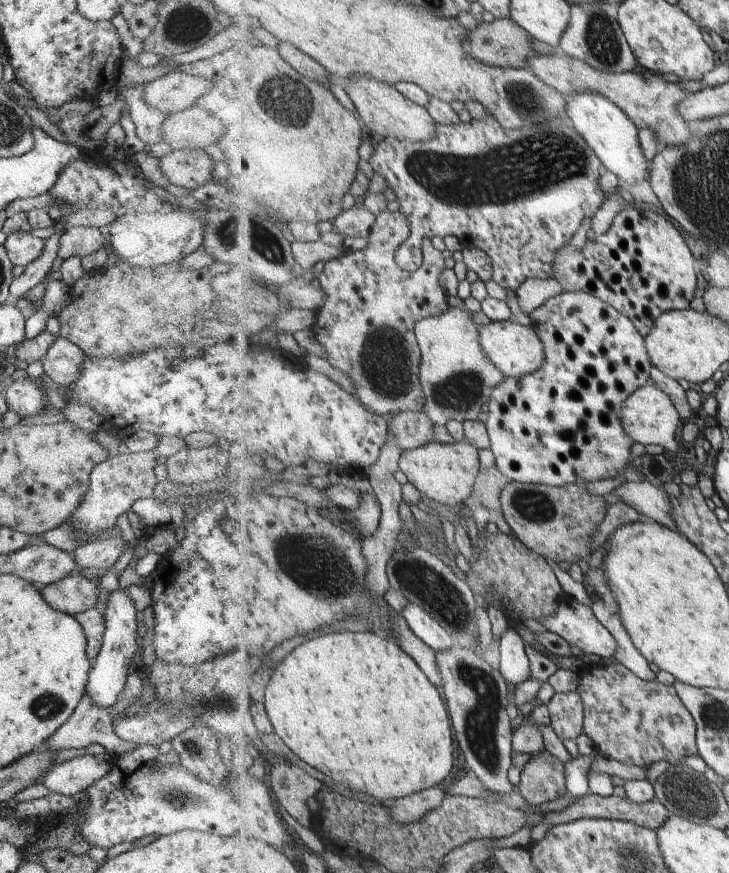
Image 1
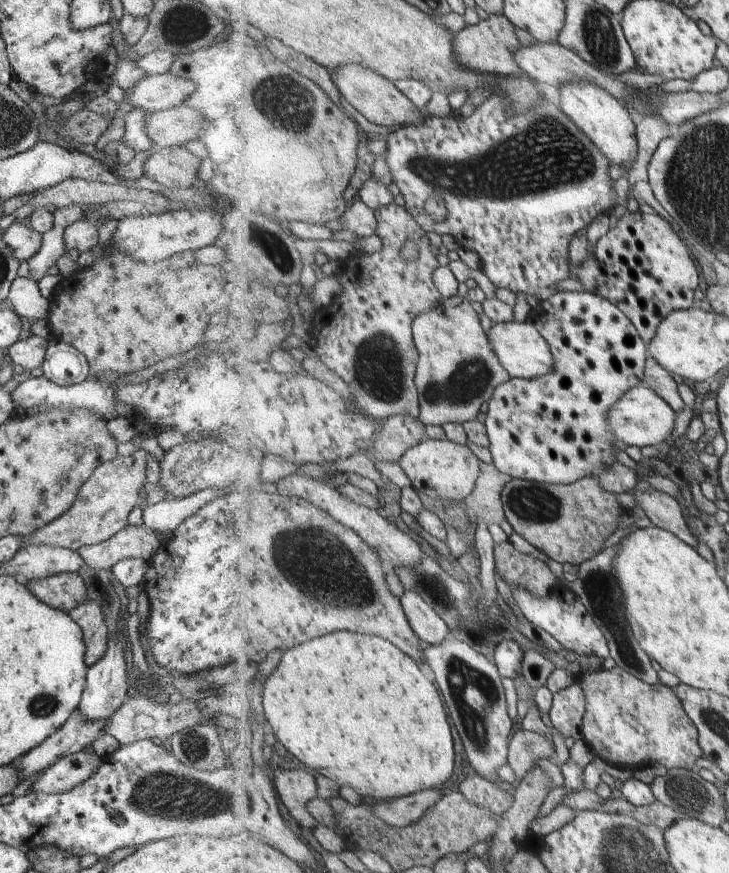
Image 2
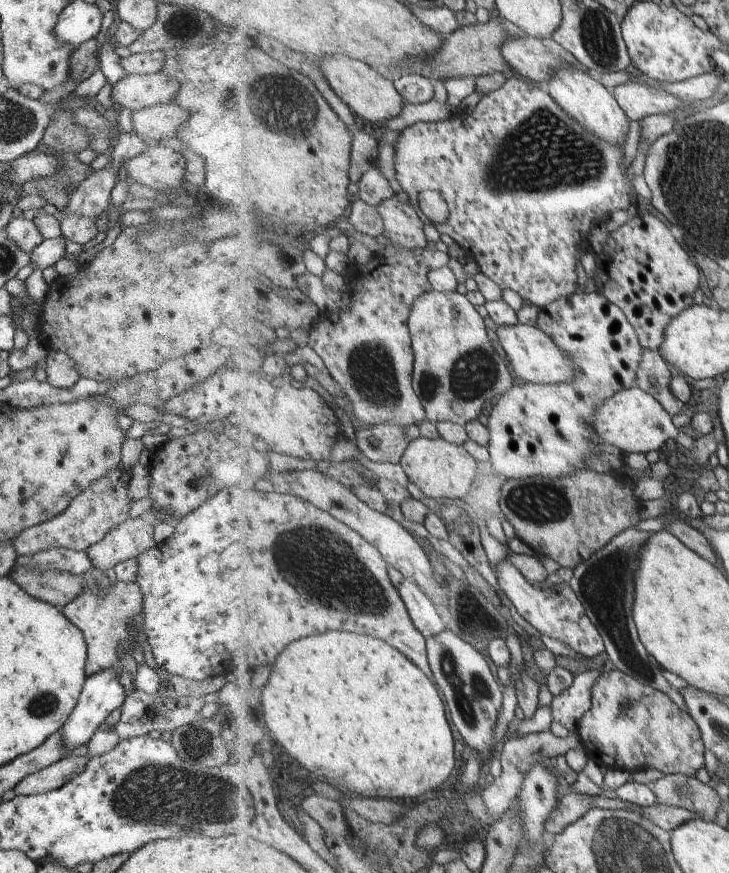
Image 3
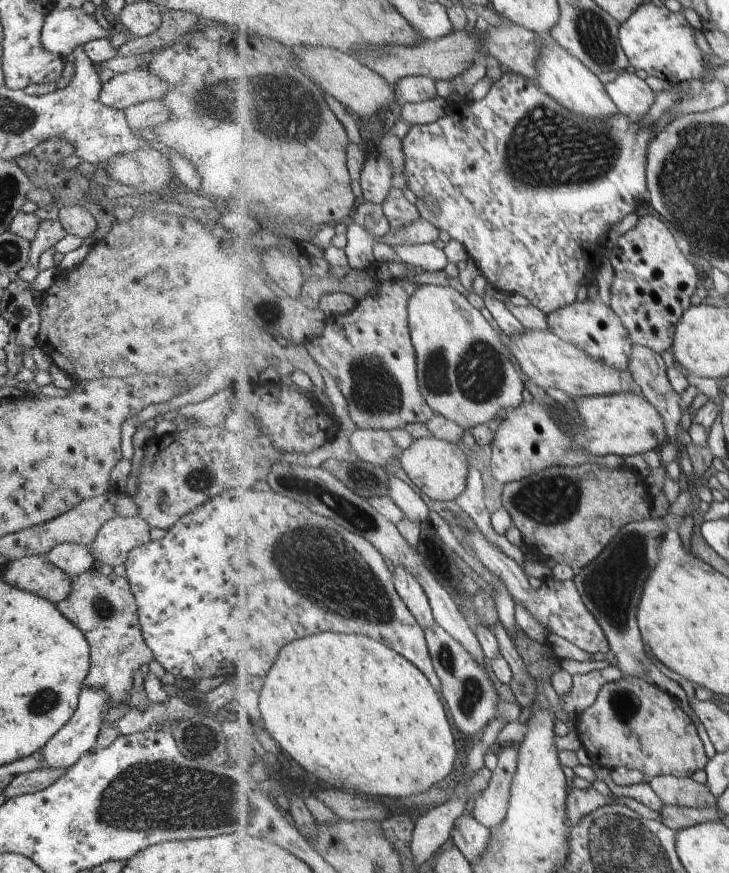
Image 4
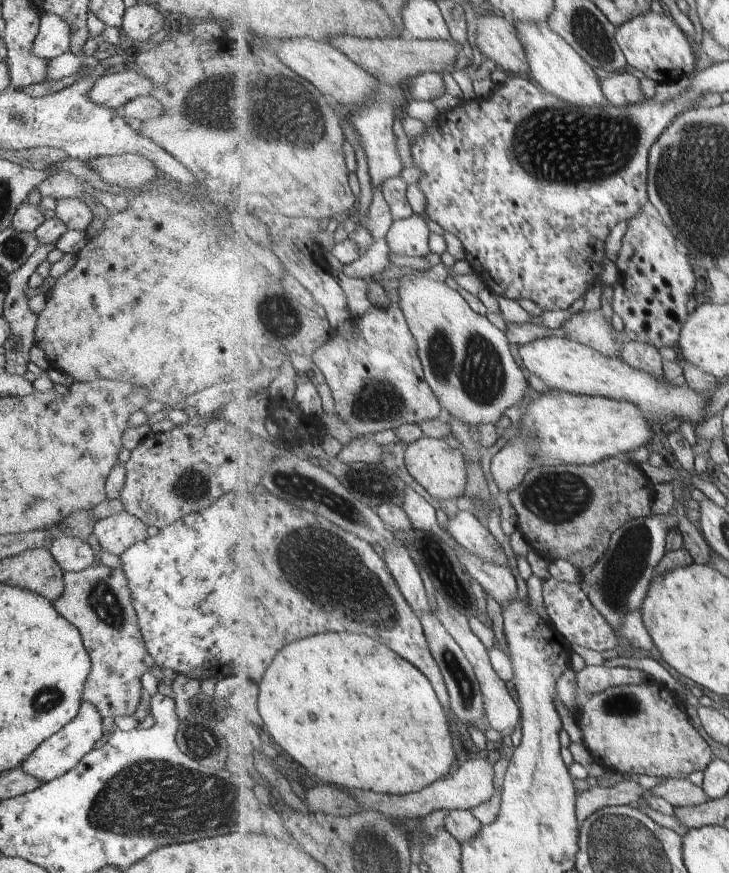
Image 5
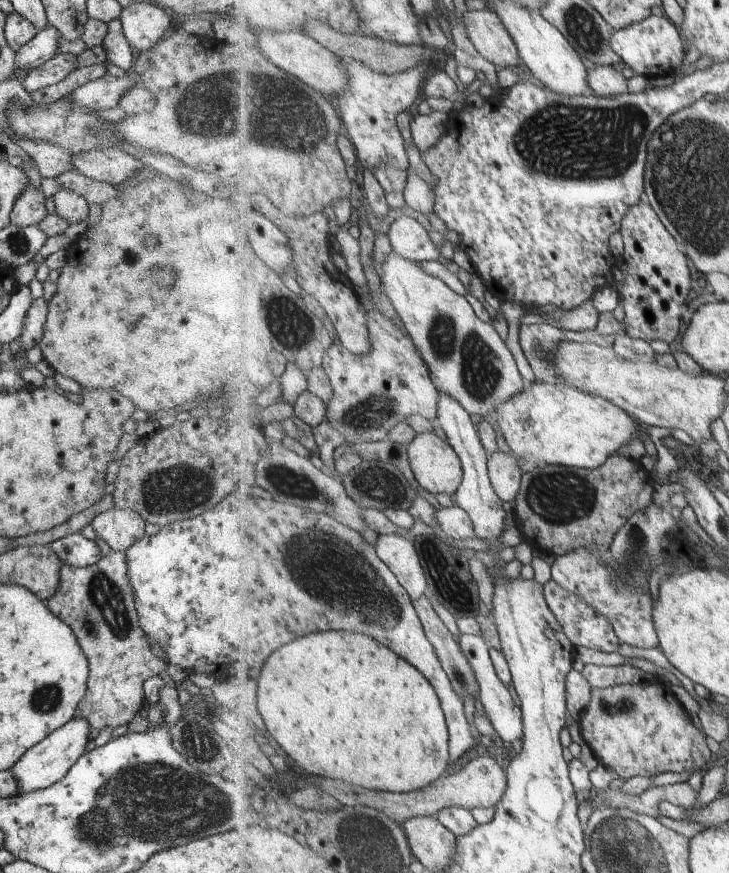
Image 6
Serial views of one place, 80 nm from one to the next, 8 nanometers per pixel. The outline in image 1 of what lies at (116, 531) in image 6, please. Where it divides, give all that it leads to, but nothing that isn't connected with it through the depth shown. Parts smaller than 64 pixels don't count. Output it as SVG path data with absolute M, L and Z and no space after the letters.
M120 536L91 541L75 547L71 555L77 568L110 568L119 558L123 550L123 542Z

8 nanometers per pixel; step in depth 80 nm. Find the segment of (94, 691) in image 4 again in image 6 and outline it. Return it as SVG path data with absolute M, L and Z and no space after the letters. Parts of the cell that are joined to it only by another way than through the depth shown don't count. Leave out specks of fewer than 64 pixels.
M75 715L69 722L48 734L43 740L26 750L10 768L18 782L15 795L44 789L61 780L73 763L85 752L85 744L90 741L90 724L83 715Z

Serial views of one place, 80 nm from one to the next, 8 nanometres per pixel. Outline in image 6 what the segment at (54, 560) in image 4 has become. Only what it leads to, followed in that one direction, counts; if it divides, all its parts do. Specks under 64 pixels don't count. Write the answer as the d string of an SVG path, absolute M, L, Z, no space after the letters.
M79 532L71 533L48 543L50 550L61 564L70 567L86 567L100 558L99 548L94 541L87 540Z

